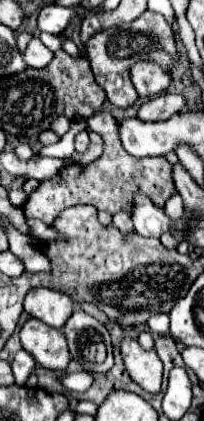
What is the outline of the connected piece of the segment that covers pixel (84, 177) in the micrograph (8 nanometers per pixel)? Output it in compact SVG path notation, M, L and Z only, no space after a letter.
M107 111L95 113L91 119L87 119L87 129L99 133L105 141L103 155L89 165L67 165L55 177L41 181L39 189L33 191L23 205L25 217L35 217L51 225L53 219L59 215L59 211L79 203L87 203L97 207L99 211L107 211L115 215L119 209L127 209L127 211L131 209L131 199L135 191L145 191L145 195L159 207L165 205L165 201L175 191L173 177L171 177L171 163L165 157L143 157L143 159L131 157L119 141L115 123L117 121Z

